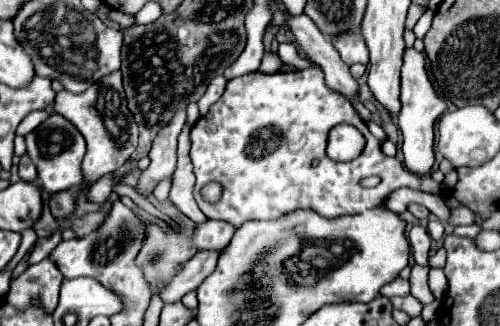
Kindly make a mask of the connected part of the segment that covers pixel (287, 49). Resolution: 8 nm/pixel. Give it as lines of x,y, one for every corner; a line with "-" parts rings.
280,44
280,46
278,46
278,56
280,56
280,60
282,60
284,64
292,64
292,66
296,66
298,70
310,66
310,62
304,62
304,60
298,56
298,50
296,50
294,44

